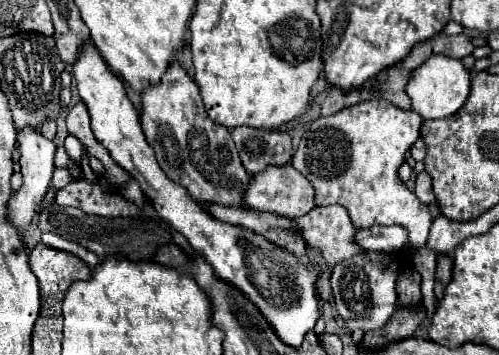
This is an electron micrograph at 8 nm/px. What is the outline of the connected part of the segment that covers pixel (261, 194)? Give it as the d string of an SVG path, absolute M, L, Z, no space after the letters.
M285 164L285 168L267 168L261 172L261 176L253 176L253 184L249 184L249 192L245 196L247 206L259 212L273 212L277 216L287 218L299 218L305 216L315 206L315 190L291 164Z

